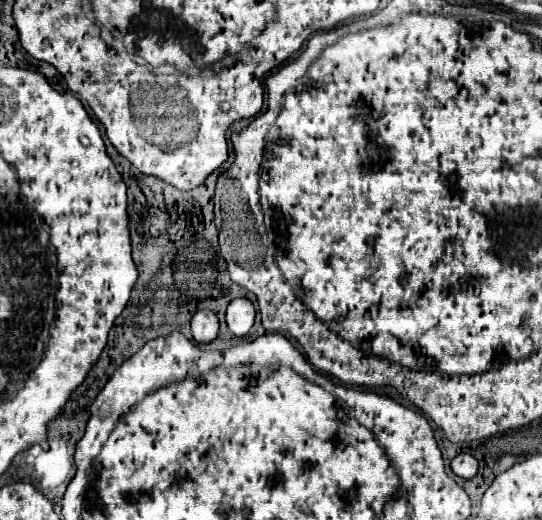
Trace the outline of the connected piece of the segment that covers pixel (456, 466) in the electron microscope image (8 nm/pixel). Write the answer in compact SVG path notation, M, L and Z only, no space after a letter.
M459 453L453 461L451 461L451 469L455 475L463 477L463 479L471 479L477 475L477 469L479 469L479 461L469 455L469 453Z

